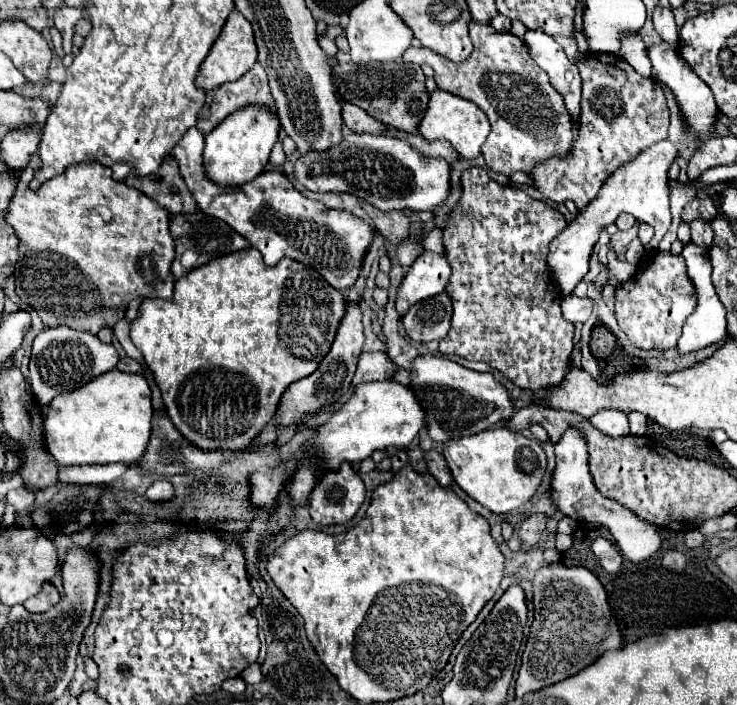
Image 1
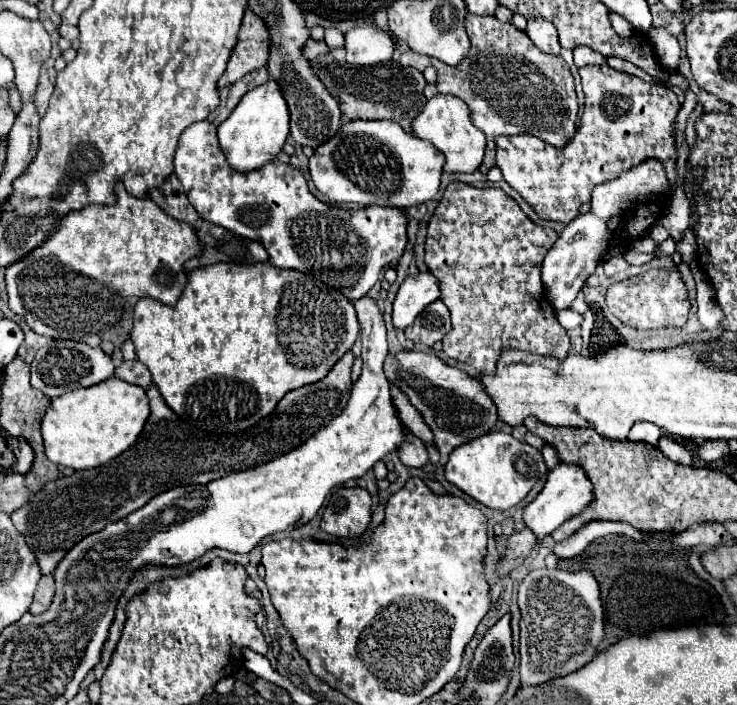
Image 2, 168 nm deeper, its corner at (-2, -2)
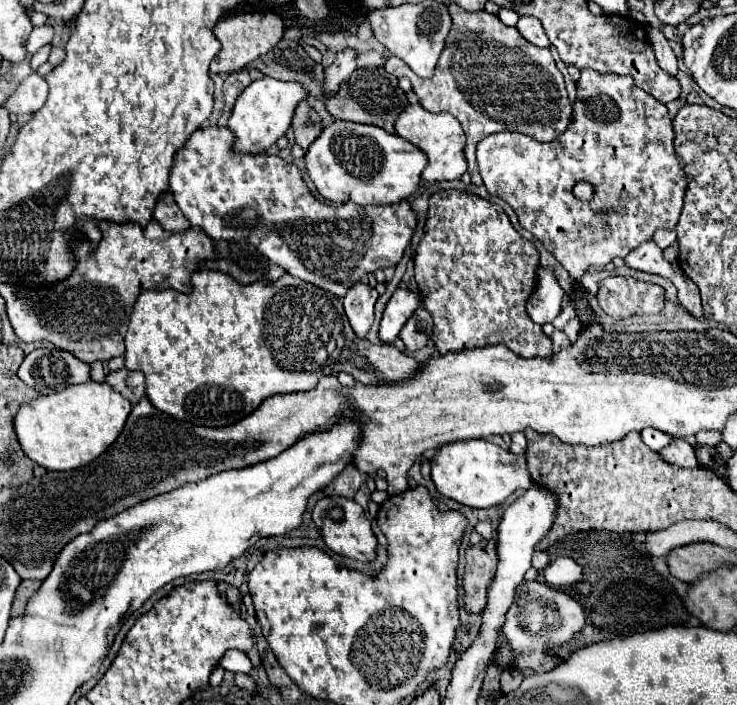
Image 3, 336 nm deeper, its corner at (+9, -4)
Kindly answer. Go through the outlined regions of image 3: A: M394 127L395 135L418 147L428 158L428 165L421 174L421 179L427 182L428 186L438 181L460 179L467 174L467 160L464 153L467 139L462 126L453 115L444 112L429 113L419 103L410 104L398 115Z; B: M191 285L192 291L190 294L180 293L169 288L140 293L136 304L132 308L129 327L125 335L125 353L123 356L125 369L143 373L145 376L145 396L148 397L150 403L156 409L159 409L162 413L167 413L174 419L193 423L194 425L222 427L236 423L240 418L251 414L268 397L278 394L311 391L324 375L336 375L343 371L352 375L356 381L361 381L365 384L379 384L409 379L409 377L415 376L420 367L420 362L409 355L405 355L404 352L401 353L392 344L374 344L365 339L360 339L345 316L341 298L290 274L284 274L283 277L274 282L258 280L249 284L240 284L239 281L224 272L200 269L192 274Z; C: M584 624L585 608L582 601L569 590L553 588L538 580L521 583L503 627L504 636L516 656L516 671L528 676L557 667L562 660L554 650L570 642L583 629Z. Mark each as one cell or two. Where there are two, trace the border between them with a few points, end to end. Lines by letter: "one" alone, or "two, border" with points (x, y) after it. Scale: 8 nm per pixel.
A: one
B: one
C: one

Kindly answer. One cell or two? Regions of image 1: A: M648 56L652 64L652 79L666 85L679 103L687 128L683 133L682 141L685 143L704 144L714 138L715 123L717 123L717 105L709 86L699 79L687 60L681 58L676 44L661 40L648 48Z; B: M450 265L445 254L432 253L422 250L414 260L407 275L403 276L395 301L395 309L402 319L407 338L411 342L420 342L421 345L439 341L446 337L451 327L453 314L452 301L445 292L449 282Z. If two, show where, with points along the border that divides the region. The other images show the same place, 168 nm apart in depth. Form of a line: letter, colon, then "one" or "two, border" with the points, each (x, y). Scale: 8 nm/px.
A: one
B: two, border (443, 292), (419, 300), (402, 318)

